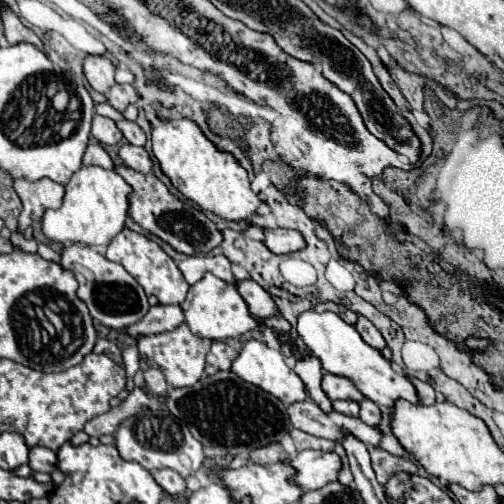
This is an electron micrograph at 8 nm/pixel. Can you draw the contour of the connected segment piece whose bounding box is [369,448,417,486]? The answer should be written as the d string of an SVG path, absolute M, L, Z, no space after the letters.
M369 448L369 454L371 454L373 470L377 474L377 482L383 484L383 486L389 480L389 476L393 476L397 472L407 472L407 474L417 472L417 466L409 458L393 456L393 454L385 452L383 448Z

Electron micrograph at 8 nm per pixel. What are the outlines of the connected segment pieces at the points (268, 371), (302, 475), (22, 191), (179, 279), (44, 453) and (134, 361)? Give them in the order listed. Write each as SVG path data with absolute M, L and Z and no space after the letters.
M249 340L249 342L245 342L245 346L241 348L241 352L239 352L239 356L237 356L235 364L233 364L233 372L235 372L239 378L243 378L243 380L247 380L247 382L251 382L251 384L263 388L265 392L273 394L273 396L279 398L285 406L307 400L305 384L303 384L303 380L285 364L285 356L283 356L279 350L271 350L267 344L259 342L259 340Z
M303 450L291 460L291 466L297 470L291 482L299 484L303 490L317 490L339 478L341 458L335 452Z
M41 178L35 182L15 180L15 192L23 202L23 210L19 214L19 230L25 230L35 220L39 220L47 208L61 206L65 196L65 186L53 182L51 178Z
M123 228L123 232L119 232L111 240L111 244L107 246L105 258L113 260L113 262L119 262L143 286L147 296L155 294L161 304L181 304L185 300L189 284L183 280L183 274L179 272L175 262L159 248L157 242L153 242L153 240L133 232L129 228Z
M35 446L29 450L29 466L33 472L53 472L57 470L57 454L49 448L43 446Z
M129 346L123 350L123 362L125 362L125 370L127 370L125 389L131 392L134 389L135 372L139 370L139 352L135 346Z

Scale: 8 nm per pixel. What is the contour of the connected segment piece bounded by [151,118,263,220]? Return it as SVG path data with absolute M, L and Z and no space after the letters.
M181 118L163 122L153 128L151 142L153 154L161 162L163 172L171 178L173 186L201 208L225 220L247 220L263 204L251 190L247 170L239 164L239 160L231 152L219 150L217 144L211 142L193 120Z

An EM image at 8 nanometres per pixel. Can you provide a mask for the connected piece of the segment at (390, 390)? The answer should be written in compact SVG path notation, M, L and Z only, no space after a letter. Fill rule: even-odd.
M307 310L297 320L297 332L305 348L317 358L321 358L321 364L327 372L337 376L347 376L359 388L359 392L363 392L363 396L373 400L377 406L393 408L395 402L401 398L411 404L419 404L419 394L413 382L405 374L395 372L391 362L387 362L377 348L365 344L365 340L355 330L355 326L343 322L337 314L333 312L319 314L315 310Z

